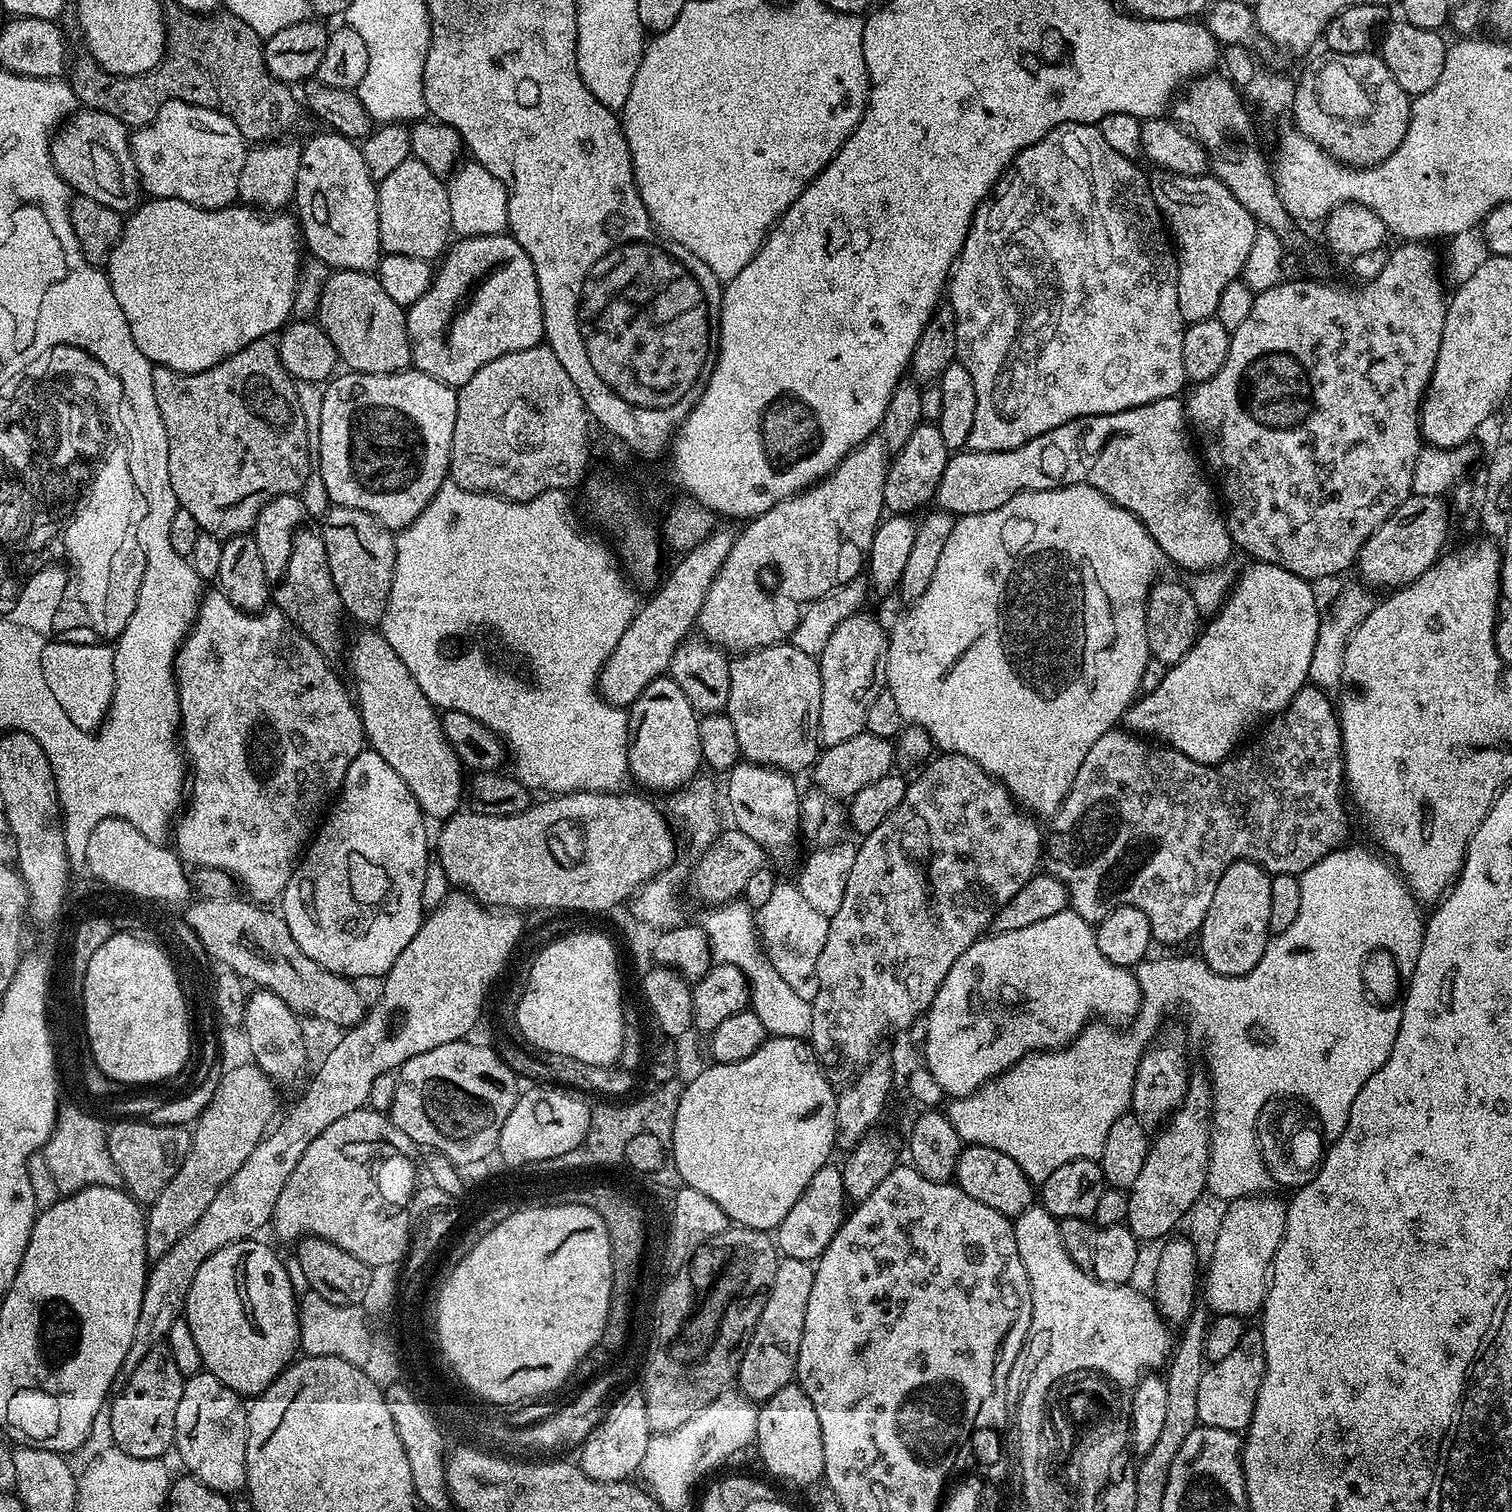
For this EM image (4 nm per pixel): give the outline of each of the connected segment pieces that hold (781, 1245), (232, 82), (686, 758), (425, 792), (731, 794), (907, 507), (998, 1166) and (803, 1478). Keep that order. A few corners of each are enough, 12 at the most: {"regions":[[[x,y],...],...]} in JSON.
{"regions":[[[844,1174],[810,1178],[774,1229],[781,1257],[819,1260],[846,1215]],[[227,10],[166,24],[164,56],[121,78],[84,58],[84,108],[135,130],[167,100],[230,118],[248,142],[300,120],[262,37]],[[665,674],[630,708],[628,771],[658,792],[697,779],[700,720]],[[380,630],[347,656],[371,751],[443,822],[465,769]],[[765,764],[727,773],[728,808],[746,838],[788,860],[801,793]],[[921,422],[891,457],[884,506],[916,514],[950,459],[939,427]],[[965,1147],[954,1180],[1009,1218],[1034,1204],[1034,1181],[1010,1154]],[[799,1383],[759,1405],[770,1475],[821,1483],[822,1426]]]}

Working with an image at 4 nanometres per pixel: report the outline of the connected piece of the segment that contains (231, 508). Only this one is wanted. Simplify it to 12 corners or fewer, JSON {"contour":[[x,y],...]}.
{"contour":[[250,342],[152,369],[170,486],[251,533],[314,464],[297,381]]}

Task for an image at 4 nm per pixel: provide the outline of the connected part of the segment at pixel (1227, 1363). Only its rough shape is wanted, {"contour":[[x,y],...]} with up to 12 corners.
{"contour":[[1245,1327],[1198,1382],[1198,1421],[1247,1429],[1266,1374],[1264,1334]]}

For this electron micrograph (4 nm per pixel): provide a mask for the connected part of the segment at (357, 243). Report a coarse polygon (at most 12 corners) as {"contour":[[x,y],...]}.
{"contour":[[335,134],[300,154],[294,205],[311,255],[375,273],[377,181]]}

